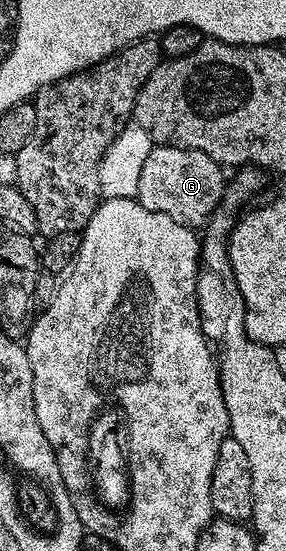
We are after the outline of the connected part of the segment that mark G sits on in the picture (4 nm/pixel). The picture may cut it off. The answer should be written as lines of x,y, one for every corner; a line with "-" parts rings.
156,145
142,165
136,200
146,209
166,213
166,217
174,217
174,221
182,225
200,229
221,206
226,190
226,175
224,179
223,173
221,164
198,149

